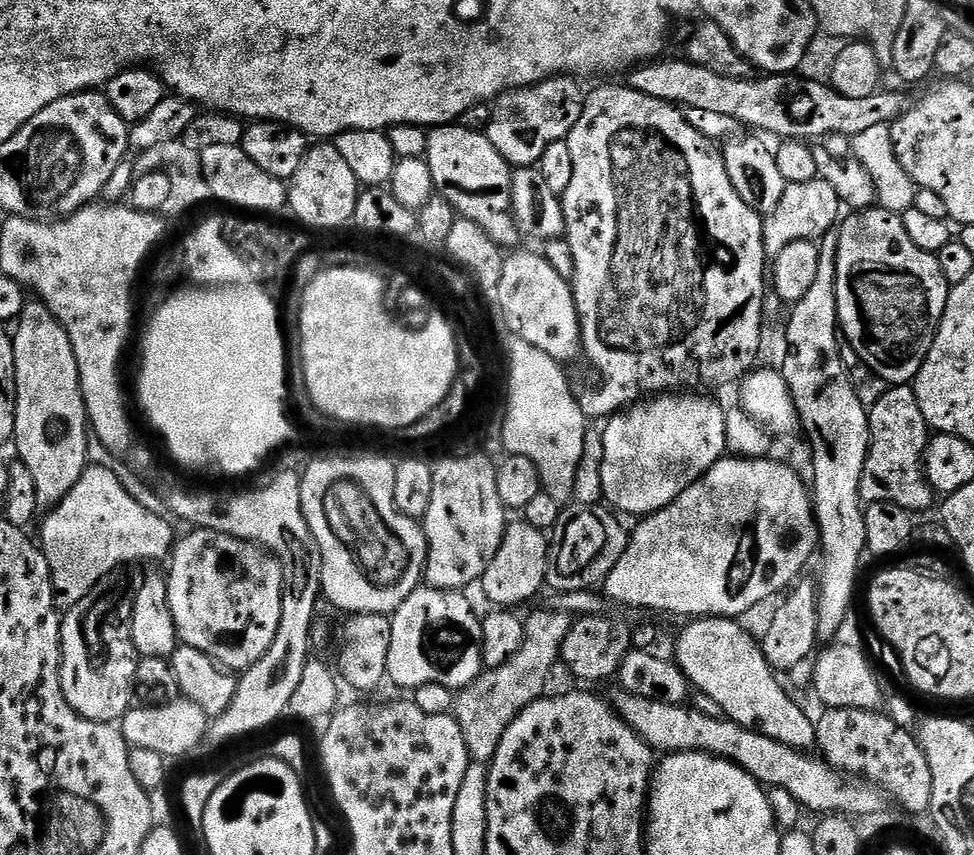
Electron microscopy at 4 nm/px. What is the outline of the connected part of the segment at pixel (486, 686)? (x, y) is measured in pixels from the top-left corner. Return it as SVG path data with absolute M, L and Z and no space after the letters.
M545 610L530 613L524 620L524 637L522 646L518 646L518 654L514 654L510 662L502 662L502 666L481 671L475 682L455 693L454 715L462 730L471 763L491 764L494 754L498 754L502 734L510 730L510 722L514 722L526 706L549 691L548 679L556 664L558 668L561 663L562 642L566 642L566 634L570 634L573 623L573 617L566 613Z

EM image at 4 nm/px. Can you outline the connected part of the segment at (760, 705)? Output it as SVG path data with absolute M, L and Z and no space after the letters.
M699 617L687 624L689 625L676 642L674 660L697 691L712 698L721 706L727 719L743 728L752 729L800 751L810 752L816 748L816 725L813 717L810 718L782 688L777 680L777 673L768 665L757 637L754 638L739 625L739 621L729 617Z

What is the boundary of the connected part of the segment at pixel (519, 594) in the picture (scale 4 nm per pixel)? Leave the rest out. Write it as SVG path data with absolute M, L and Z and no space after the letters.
M523 522L509 523L505 527L502 546L498 546L498 554L494 554L490 566L486 566L478 581L479 587L484 587L484 596L492 606L504 610L515 609L515 604L524 604L527 600L534 599L539 594L540 587L545 587L550 563L548 539L545 533Z

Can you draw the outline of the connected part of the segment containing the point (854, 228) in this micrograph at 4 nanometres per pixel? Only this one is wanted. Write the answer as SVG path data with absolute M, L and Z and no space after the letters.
M873 206L852 214L839 225L838 258L836 259L836 301L838 302L838 322L843 339L854 346L858 358L877 372L889 386L911 385L942 322L950 285L938 266L935 255L926 250L918 250L906 234L904 217L886 208Z

